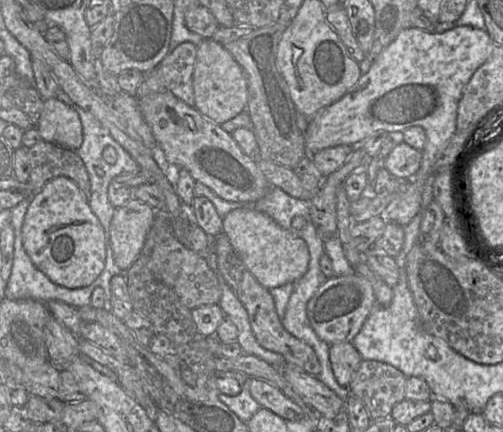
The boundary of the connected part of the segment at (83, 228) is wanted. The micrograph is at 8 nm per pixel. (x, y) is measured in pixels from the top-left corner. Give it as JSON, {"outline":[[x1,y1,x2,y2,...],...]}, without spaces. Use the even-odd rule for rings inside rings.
{"outline":[[57,177,34,194,22,226,23,247,35,267,53,283,78,289,90,286,106,261,104,228,88,204,87,195,67,177]]}

